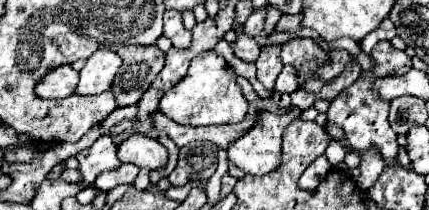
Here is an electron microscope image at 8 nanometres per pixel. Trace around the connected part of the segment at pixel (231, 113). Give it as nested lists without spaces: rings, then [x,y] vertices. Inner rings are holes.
[[[205,52],[191,60],[187,76],[161,98],[161,112],[185,126],[209,126],[209,124],[235,124],[241,122],[249,110],[237,76],[227,72],[227,60],[217,52]]]

